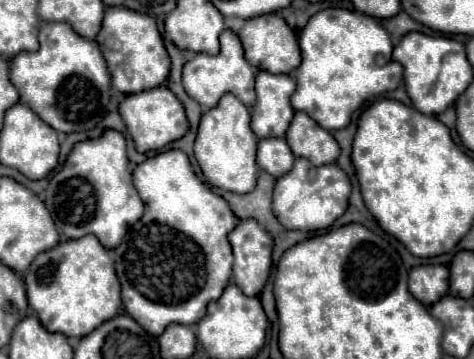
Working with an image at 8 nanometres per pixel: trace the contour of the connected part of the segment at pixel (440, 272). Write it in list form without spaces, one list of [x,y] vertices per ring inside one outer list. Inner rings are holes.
[[[419,265],[409,271],[409,291],[423,305],[433,305],[449,289],[449,269],[445,265]]]

